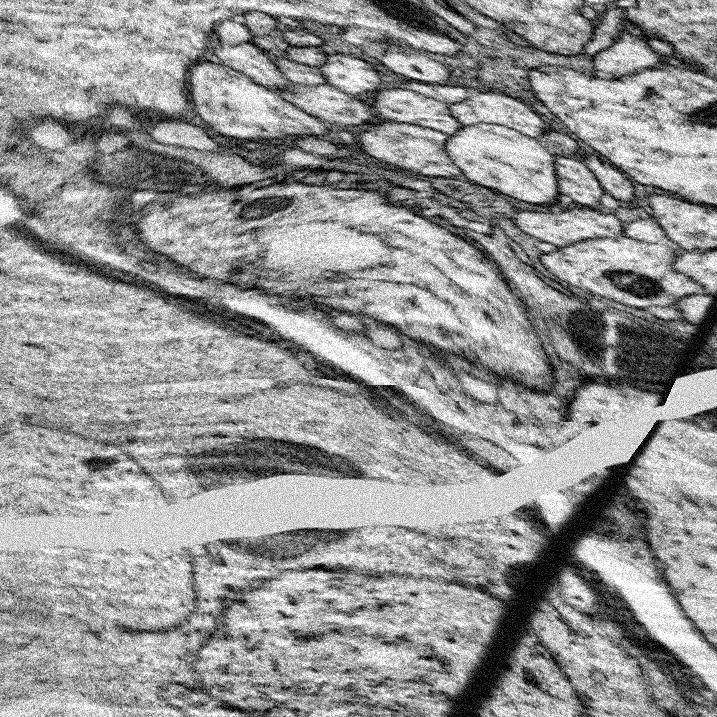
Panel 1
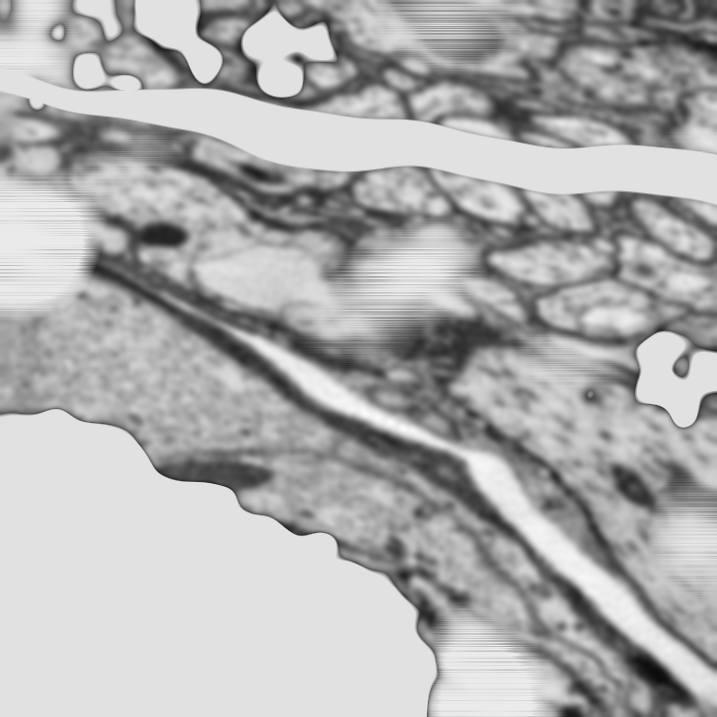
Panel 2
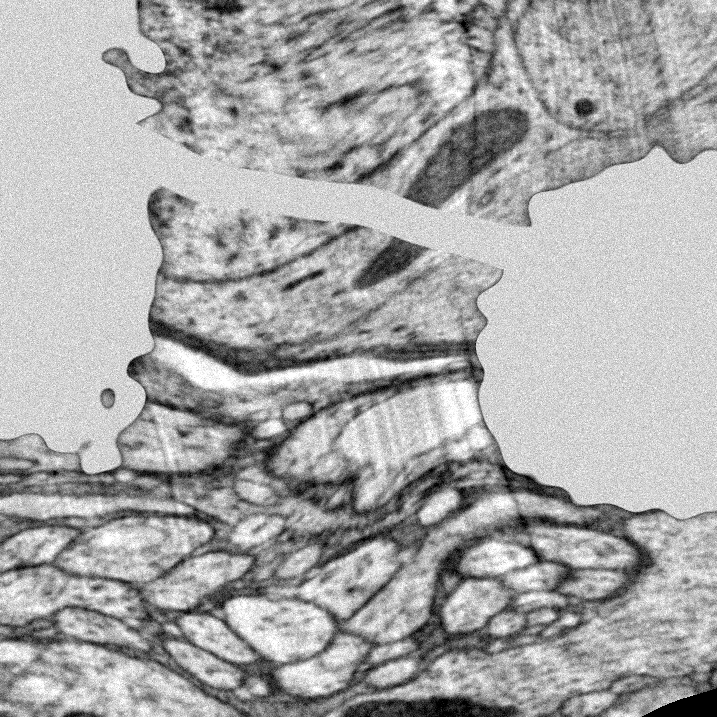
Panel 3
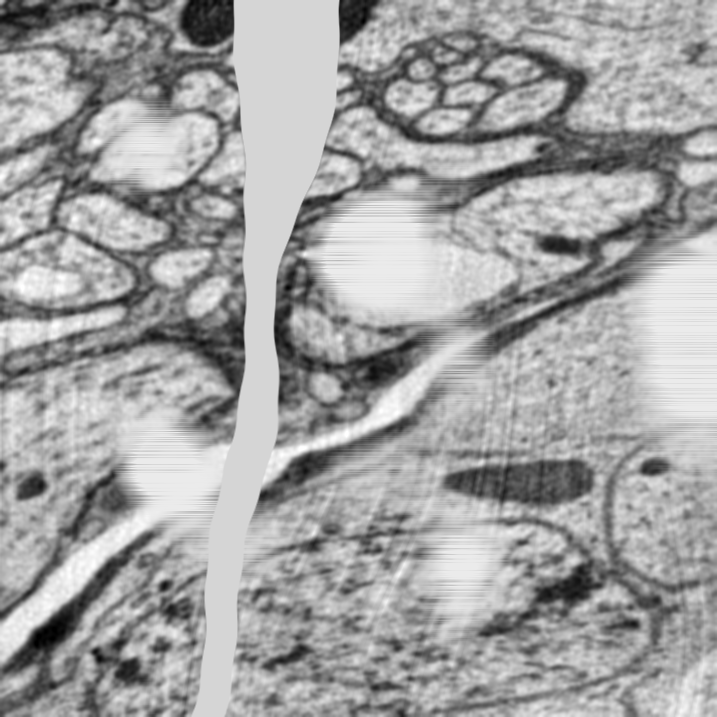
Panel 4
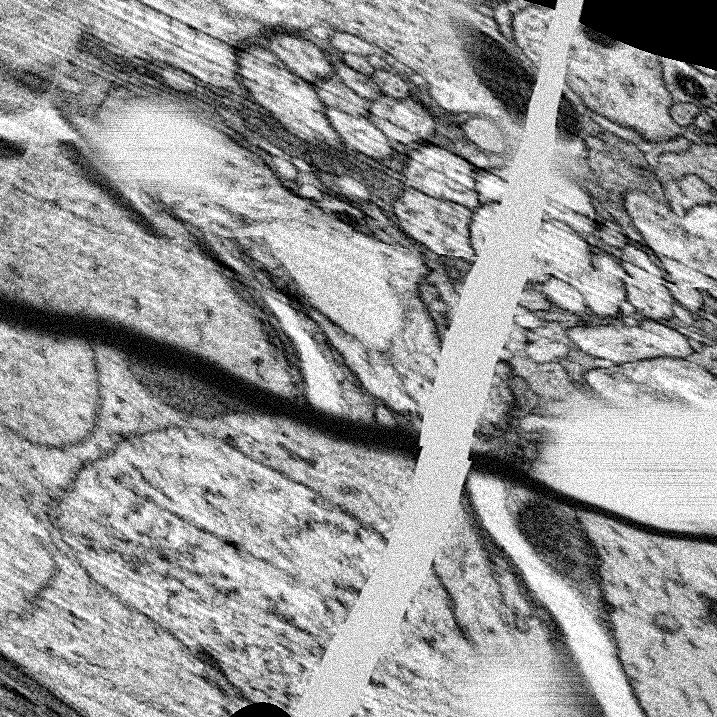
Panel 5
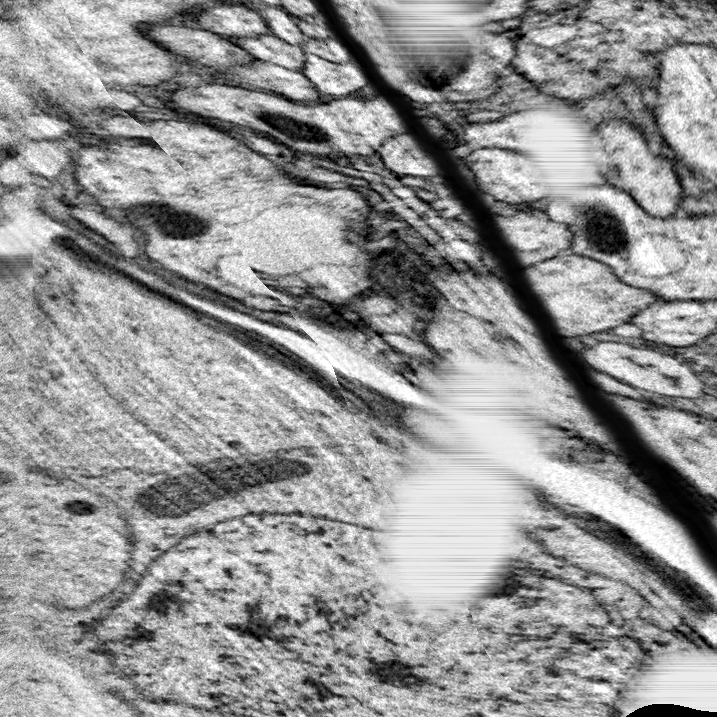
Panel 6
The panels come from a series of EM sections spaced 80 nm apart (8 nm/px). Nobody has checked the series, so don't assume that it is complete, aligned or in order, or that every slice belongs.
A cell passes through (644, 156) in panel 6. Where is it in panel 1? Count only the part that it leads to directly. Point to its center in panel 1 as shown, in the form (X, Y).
(694, 227)

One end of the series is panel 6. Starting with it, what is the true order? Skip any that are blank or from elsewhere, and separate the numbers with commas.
6, 2, 4, 3, 5, 1

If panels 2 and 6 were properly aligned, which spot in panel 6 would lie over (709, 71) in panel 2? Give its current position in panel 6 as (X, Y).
(671, 17)

